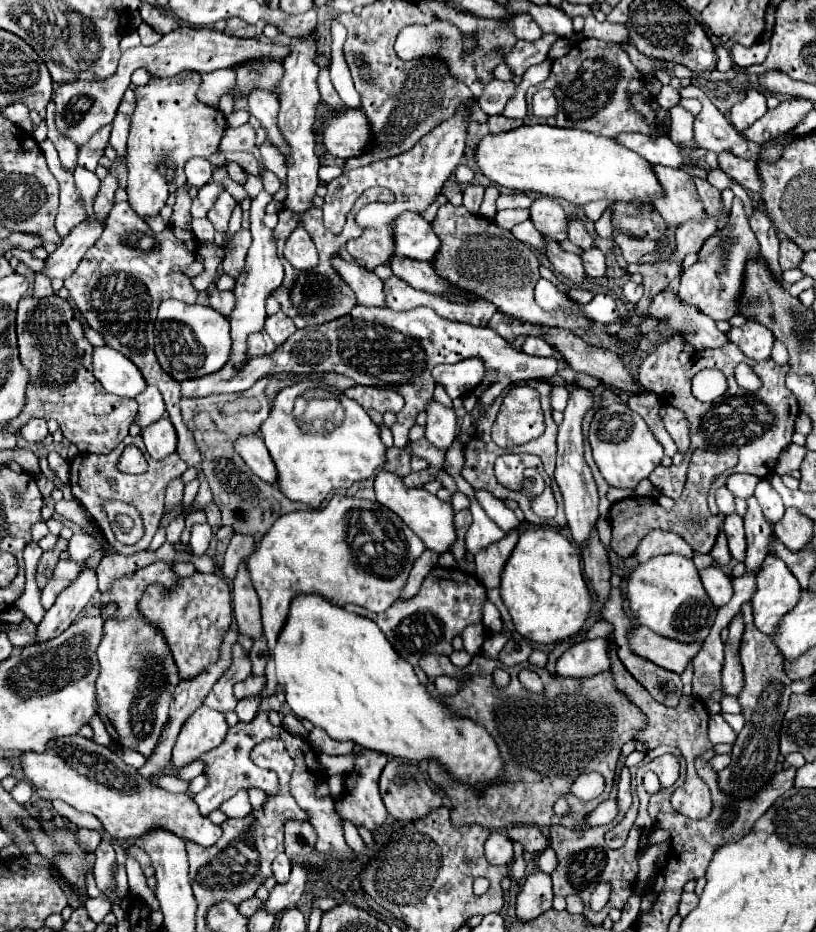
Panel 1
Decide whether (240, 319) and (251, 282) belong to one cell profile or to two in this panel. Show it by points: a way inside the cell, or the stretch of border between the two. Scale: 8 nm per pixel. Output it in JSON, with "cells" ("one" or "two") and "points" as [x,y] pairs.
{"cells":"one","points":[[249,301]]}

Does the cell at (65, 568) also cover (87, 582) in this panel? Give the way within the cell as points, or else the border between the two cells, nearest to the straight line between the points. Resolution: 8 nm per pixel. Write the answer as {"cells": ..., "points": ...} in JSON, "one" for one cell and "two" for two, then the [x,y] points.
{"cells":"two","points":[[46,611],[54,606],[55,598],[73,580],[75,580],[75,578],[78,578],[78,575],[80,574],[82,567],[85,567],[87,565]]}

